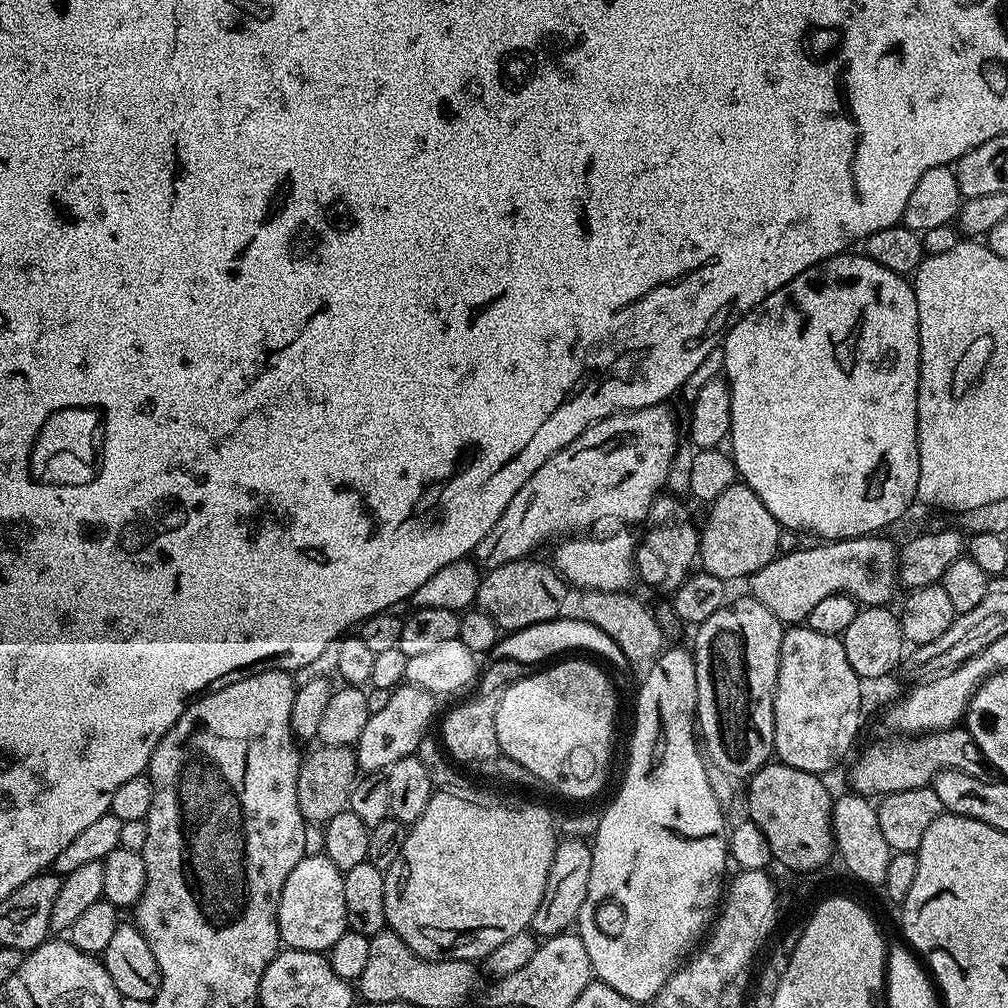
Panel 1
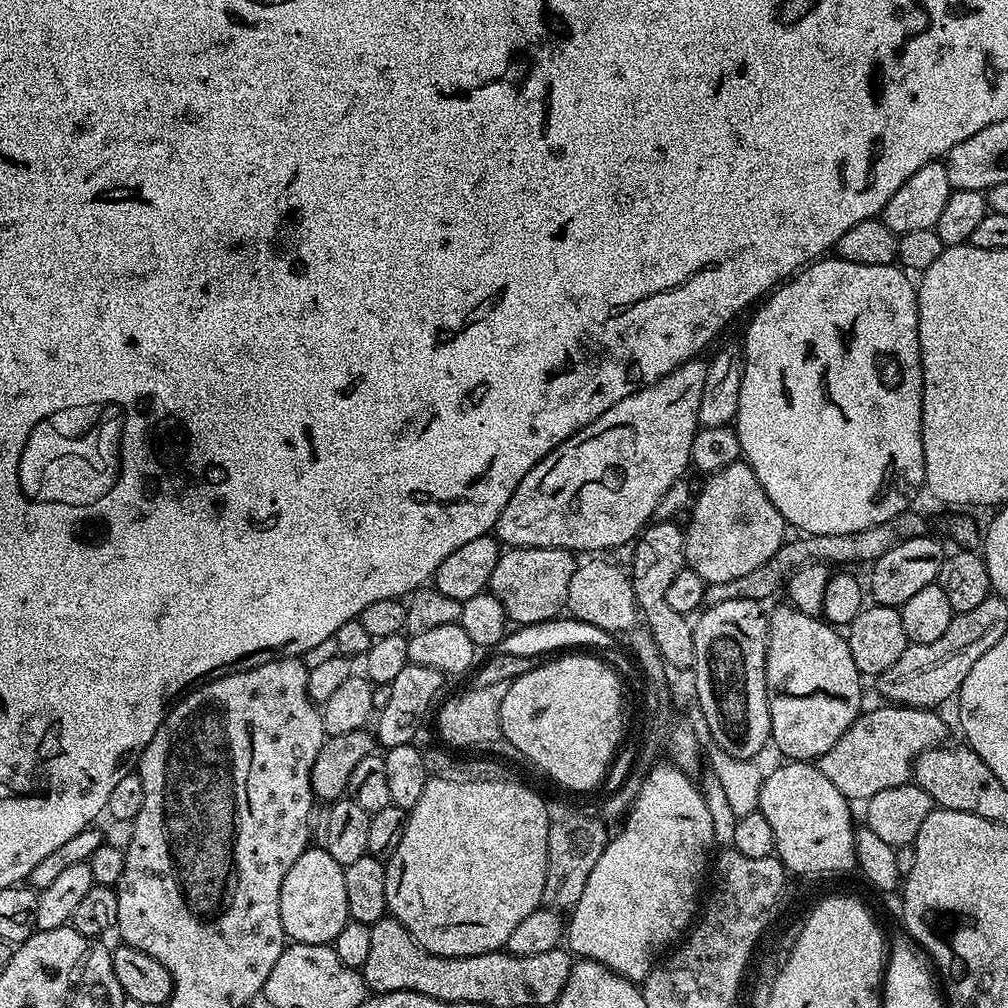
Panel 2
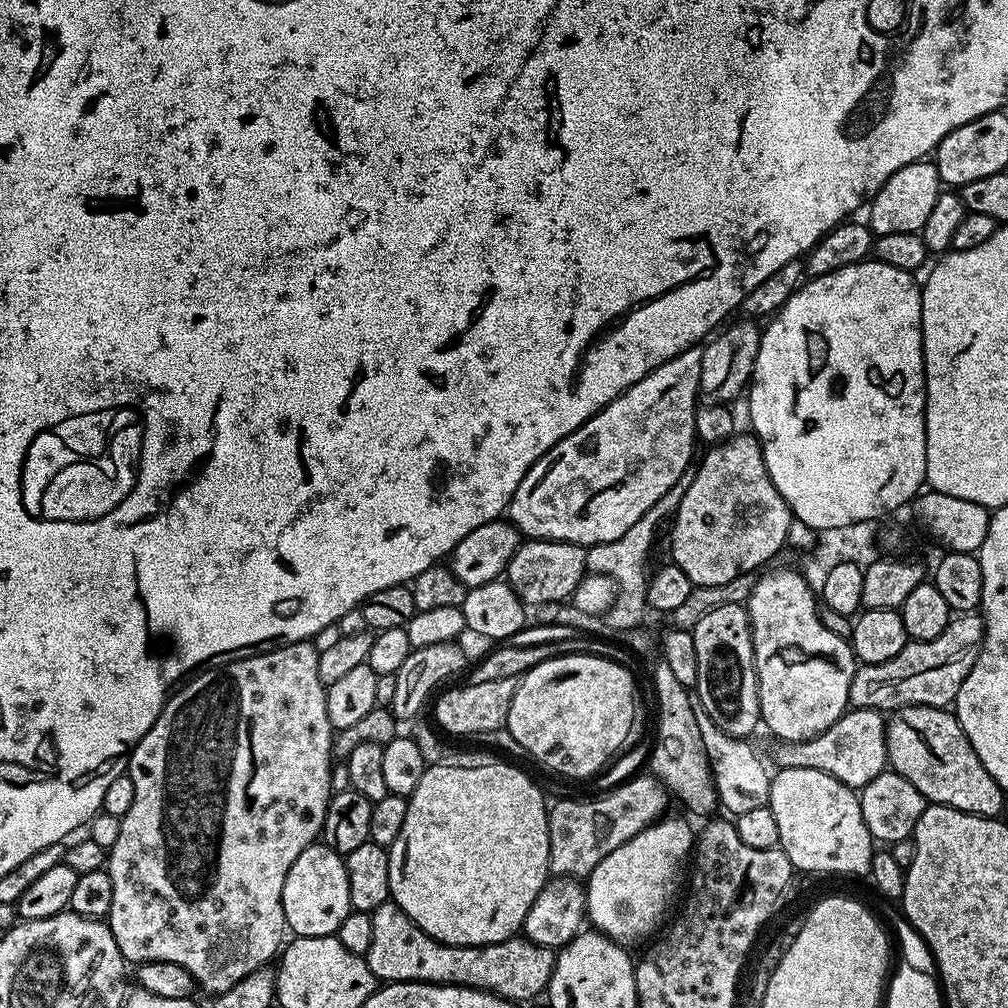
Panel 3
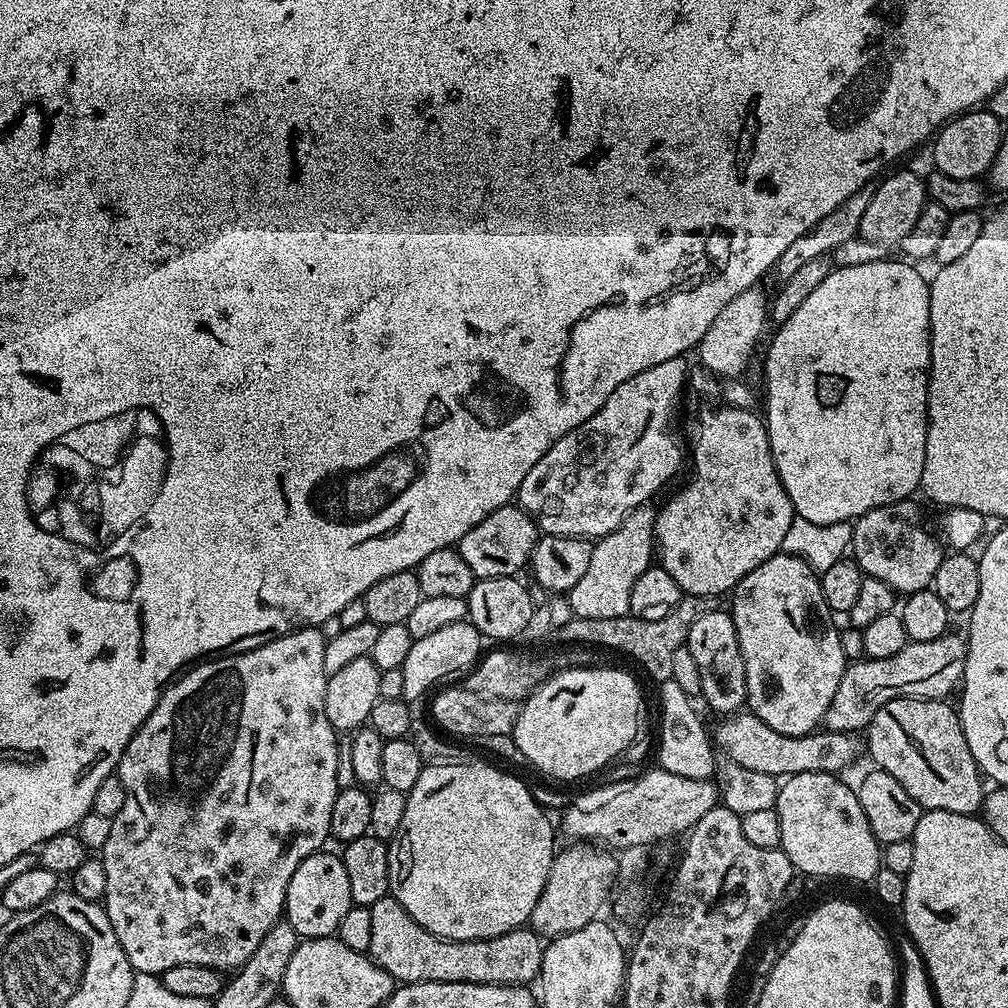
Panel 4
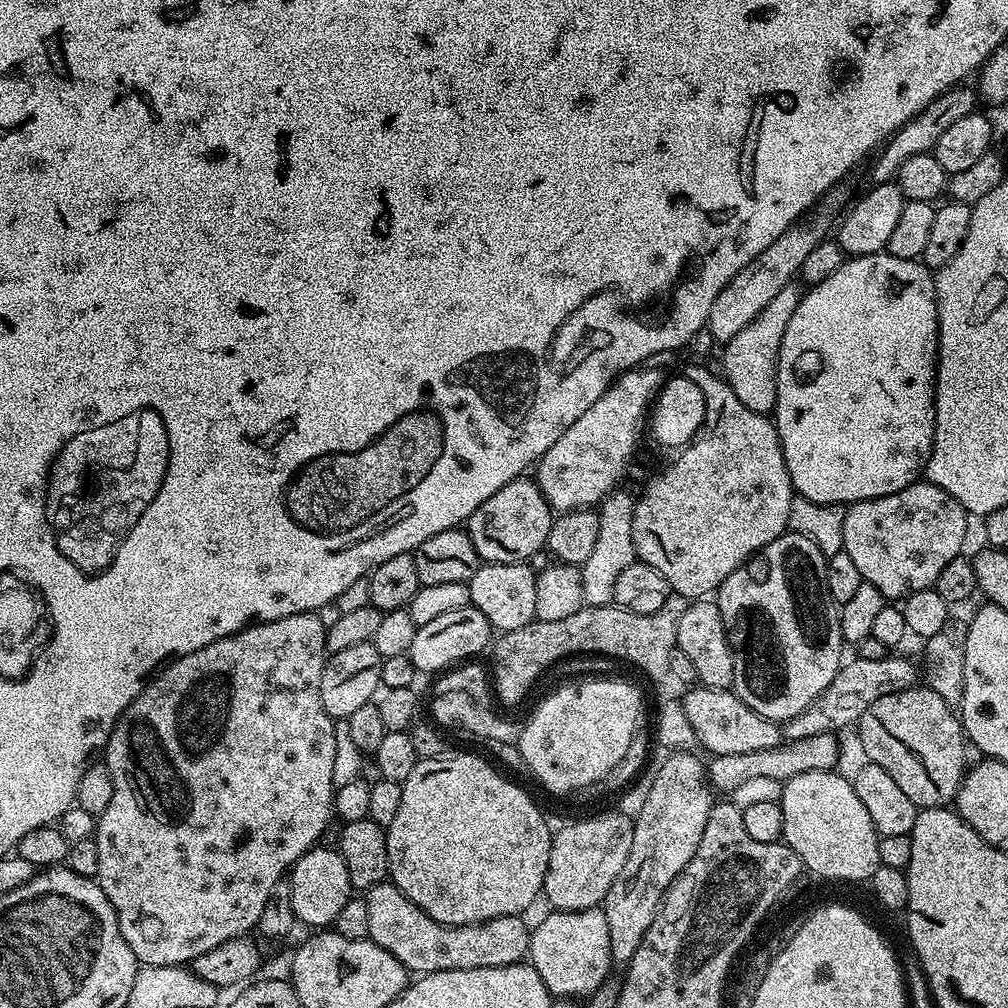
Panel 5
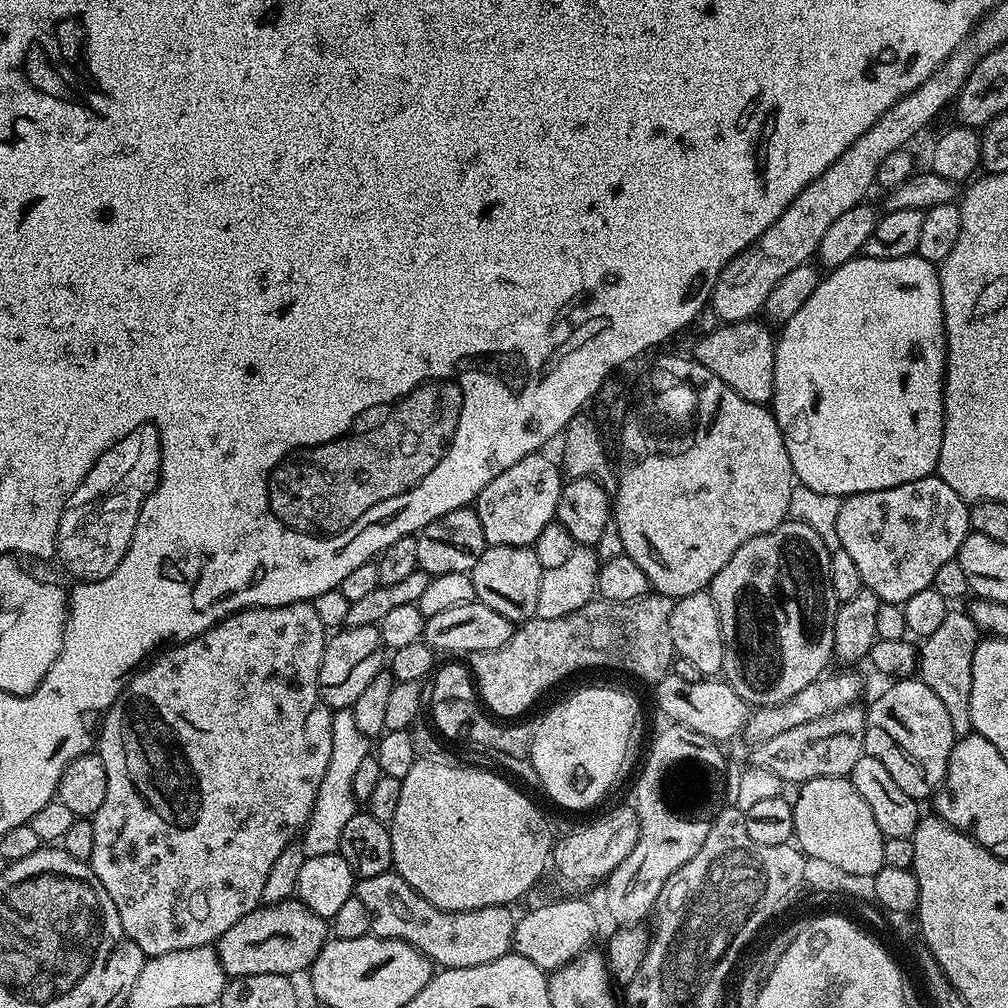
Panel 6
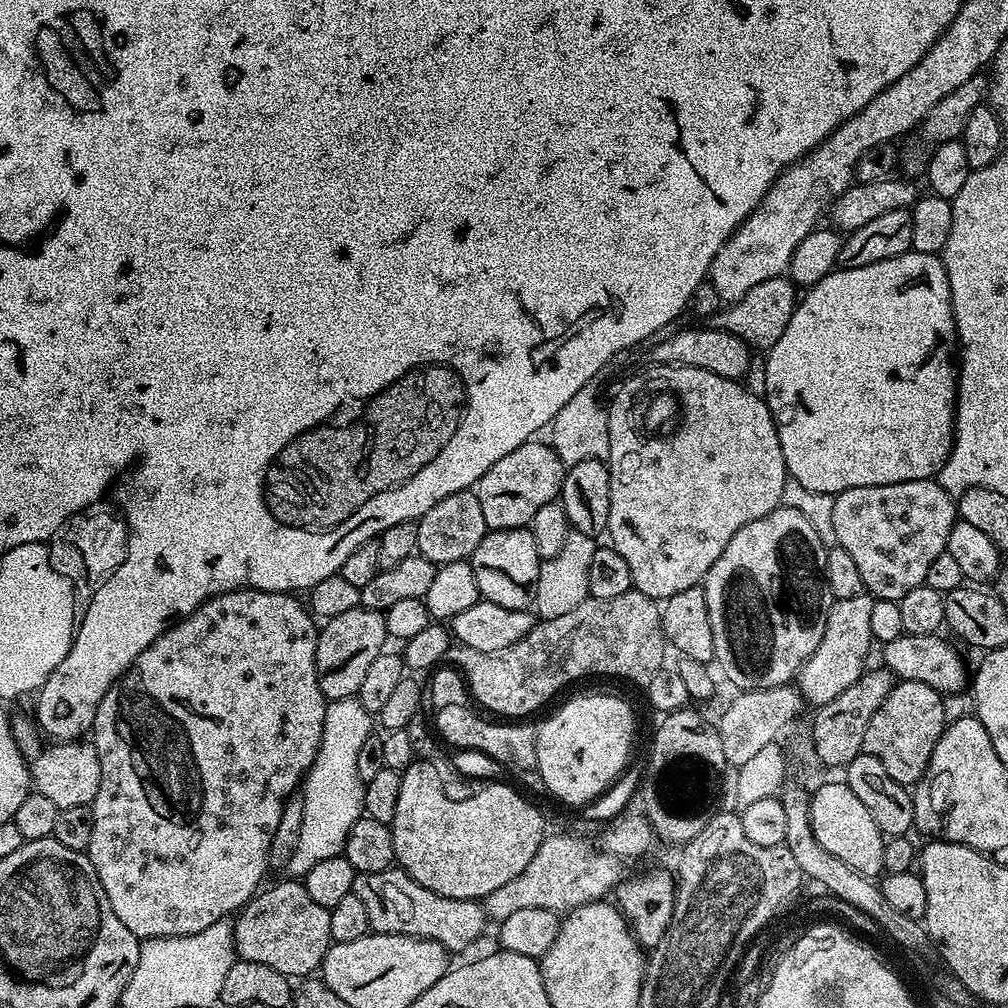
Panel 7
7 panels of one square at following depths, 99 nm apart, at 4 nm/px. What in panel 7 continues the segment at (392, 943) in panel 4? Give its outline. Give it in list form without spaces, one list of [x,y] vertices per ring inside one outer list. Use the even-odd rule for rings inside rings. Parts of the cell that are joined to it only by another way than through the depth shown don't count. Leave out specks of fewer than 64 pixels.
[[[396,866],[378,874],[357,872],[352,893],[366,905],[372,932],[426,938],[441,944],[449,954],[466,951],[483,934],[484,924],[489,923],[481,901],[442,898],[442,894],[426,890],[426,886],[414,882],[414,878]]]

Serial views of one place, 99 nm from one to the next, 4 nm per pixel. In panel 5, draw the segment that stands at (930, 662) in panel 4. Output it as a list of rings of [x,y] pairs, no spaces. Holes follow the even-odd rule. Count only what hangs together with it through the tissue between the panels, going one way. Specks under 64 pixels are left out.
[[[888,654],[878,661],[866,661],[853,658],[838,670],[834,682],[826,686],[826,690],[802,714],[783,721],[782,736],[785,741],[801,740],[818,734],[840,734],[843,728],[848,728],[857,723],[860,715],[869,708],[878,698],[882,698],[891,692],[900,692],[903,688],[913,687],[917,683],[916,668],[908,660],[896,656],[900,654]]]

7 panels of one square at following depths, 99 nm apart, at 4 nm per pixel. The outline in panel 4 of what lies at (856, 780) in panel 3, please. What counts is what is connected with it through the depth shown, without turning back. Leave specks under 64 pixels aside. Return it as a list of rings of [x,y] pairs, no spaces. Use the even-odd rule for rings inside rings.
[[[741,710],[723,717],[724,720],[714,730],[714,744],[721,752],[730,756],[732,762],[740,768],[748,770],[762,770],[762,774],[770,774],[777,778],[787,778],[799,772],[831,772],[833,774],[843,773],[843,768],[848,768],[856,760],[856,755],[862,752],[862,740],[859,735],[852,732],[830,732],[827,730],[817,730],[808,732],[804,736],[787,736],[778,734],[778,730],[770,730],[762,718],[758,718],[751,710]]]

